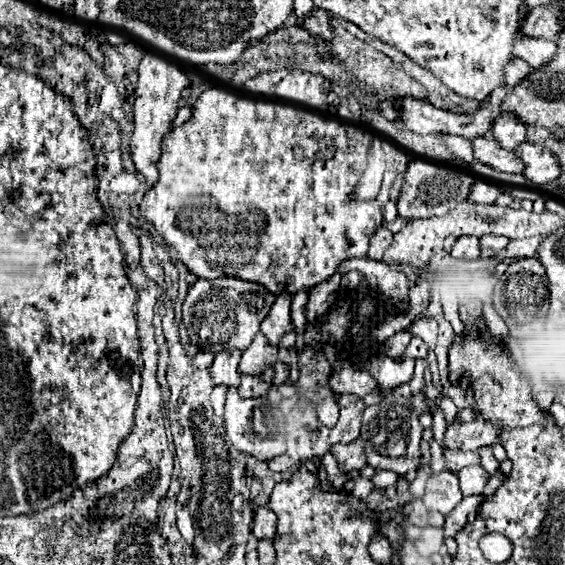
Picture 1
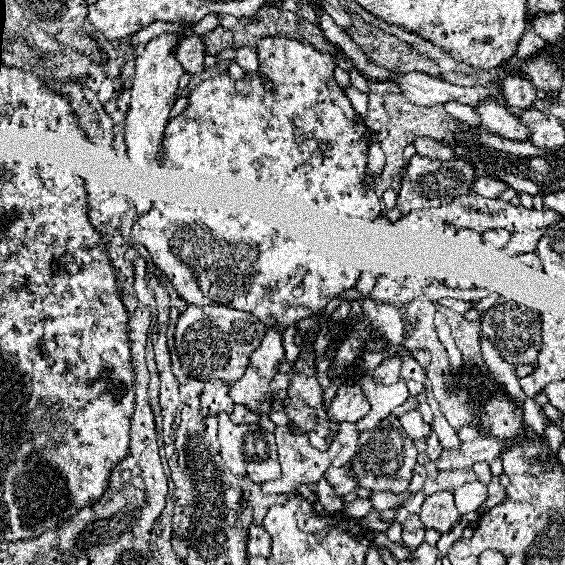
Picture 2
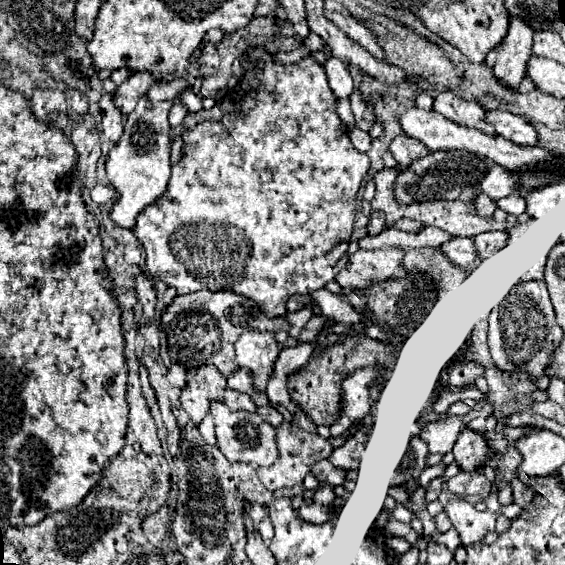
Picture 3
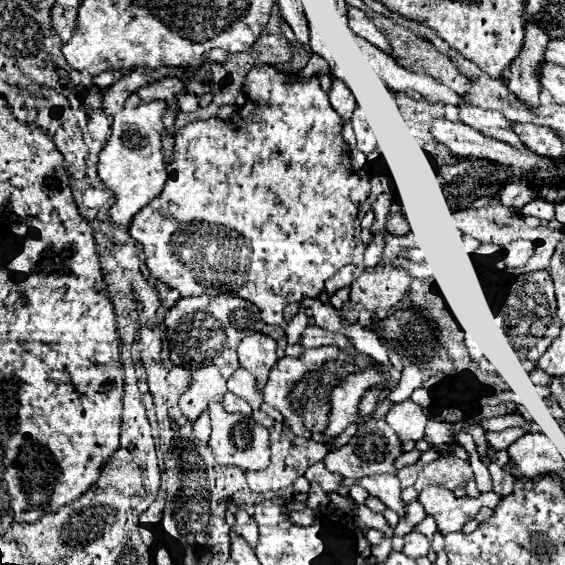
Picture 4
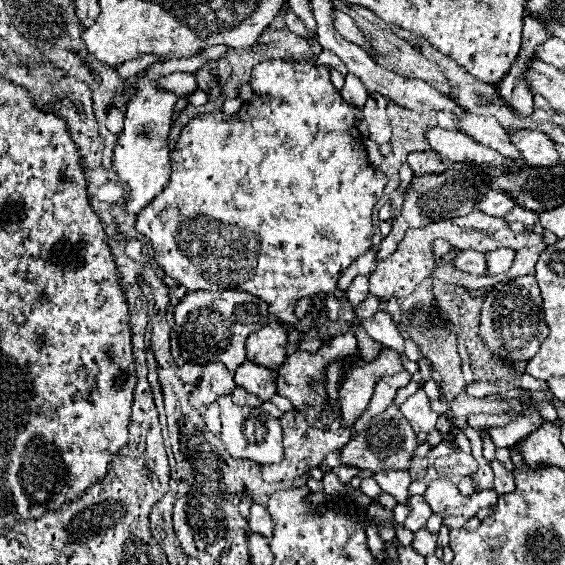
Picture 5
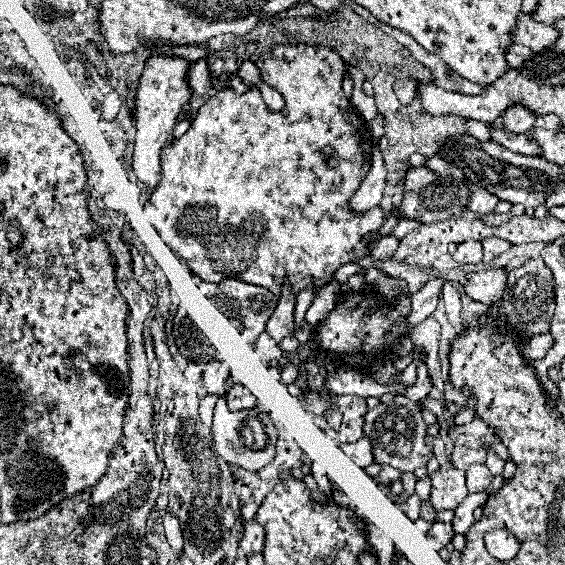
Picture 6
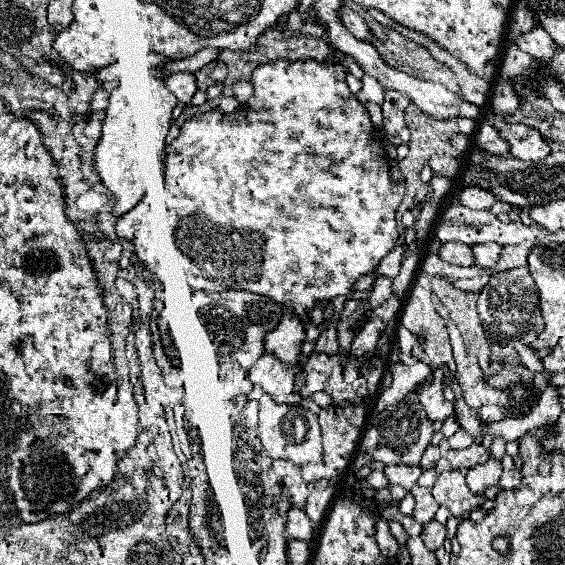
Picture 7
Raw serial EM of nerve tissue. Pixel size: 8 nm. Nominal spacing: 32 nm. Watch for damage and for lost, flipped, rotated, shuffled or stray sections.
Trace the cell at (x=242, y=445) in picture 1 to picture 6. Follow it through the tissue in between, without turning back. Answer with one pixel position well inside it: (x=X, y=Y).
(x=247, y=438)

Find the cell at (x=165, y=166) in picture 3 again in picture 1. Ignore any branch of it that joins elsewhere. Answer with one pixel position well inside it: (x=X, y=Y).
(x=162, y=81)

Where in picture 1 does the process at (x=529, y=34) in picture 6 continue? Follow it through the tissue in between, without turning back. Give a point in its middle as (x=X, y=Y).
(x=537, y=52)

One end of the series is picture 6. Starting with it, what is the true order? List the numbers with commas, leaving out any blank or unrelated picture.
6, 1, 2, 7, 5, 4, 3

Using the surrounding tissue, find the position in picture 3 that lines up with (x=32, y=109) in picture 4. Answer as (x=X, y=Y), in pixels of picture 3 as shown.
(x=54, y=106)

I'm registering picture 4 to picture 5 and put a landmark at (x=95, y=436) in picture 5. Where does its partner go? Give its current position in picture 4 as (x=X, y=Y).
(x=87, y=440)

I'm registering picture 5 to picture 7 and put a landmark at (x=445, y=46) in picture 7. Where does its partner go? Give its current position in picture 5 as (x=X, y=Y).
(x=429, y=44)

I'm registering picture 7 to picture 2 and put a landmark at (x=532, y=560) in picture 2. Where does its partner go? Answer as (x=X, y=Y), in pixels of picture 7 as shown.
(x=542, y=543)

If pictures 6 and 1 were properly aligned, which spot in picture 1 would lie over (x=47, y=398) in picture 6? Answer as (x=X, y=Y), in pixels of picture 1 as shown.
(x=58, y=385)

